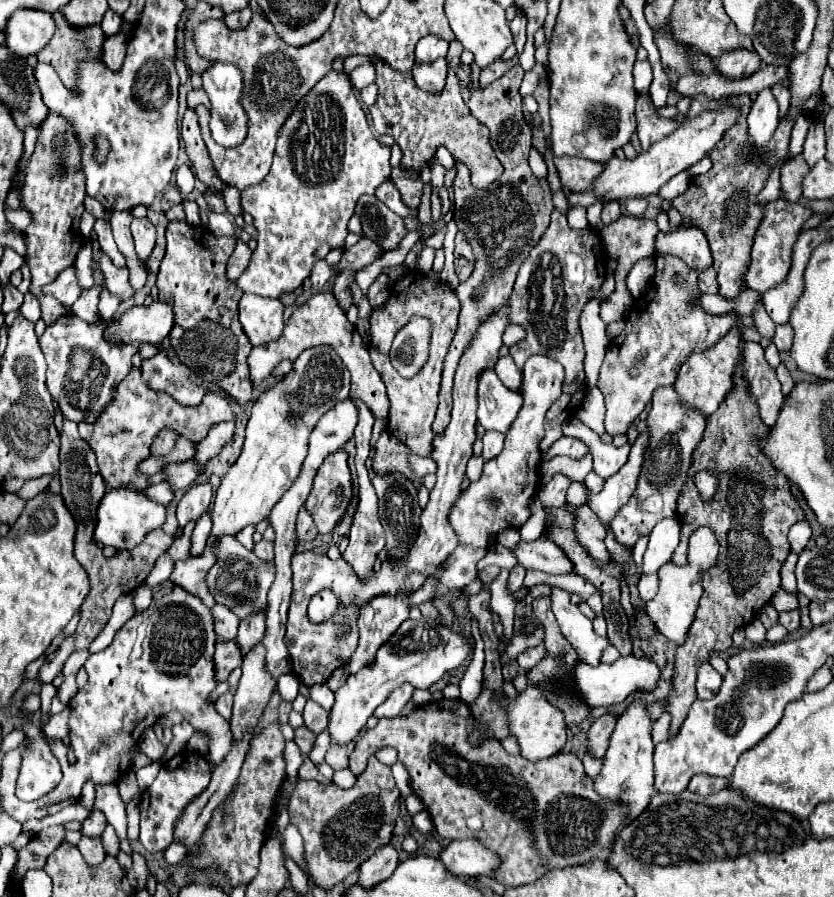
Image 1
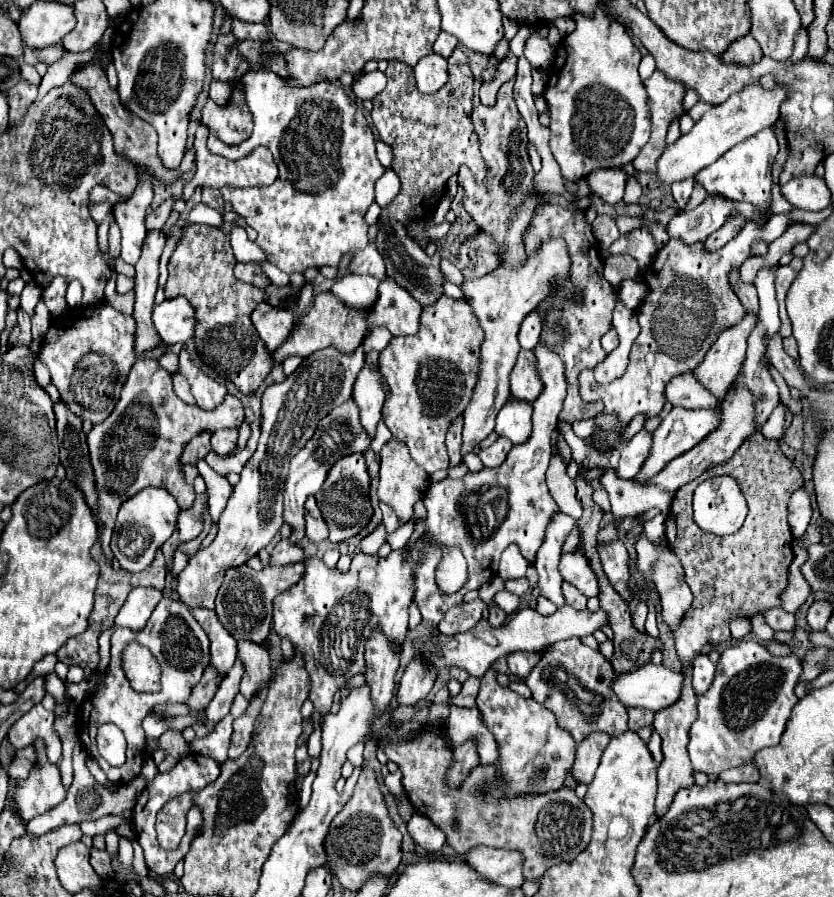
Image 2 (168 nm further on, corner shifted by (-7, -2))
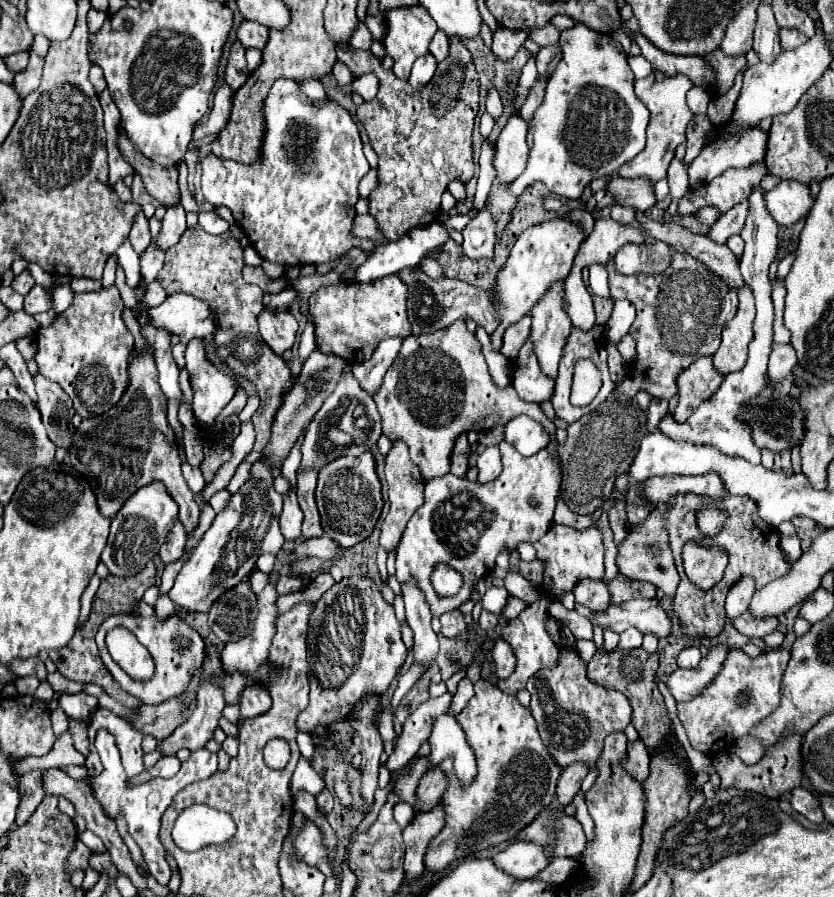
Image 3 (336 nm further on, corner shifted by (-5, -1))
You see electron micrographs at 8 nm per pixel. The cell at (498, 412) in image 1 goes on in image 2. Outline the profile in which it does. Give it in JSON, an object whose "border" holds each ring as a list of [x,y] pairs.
{"border":[[[512,396],[496,416],[496,434],[510,438],[512,444],[526,442],[532,430],[530,416],[532,416],[532,404],[516,400]]]}

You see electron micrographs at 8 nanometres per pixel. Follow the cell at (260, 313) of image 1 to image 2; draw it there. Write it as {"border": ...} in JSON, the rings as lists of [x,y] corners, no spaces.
{"border":[[[260,302],[260,306],[256,306],[256,310],[252,312],[250,318],[270,352],[274,352],[288,338],[288,334],[294,328],[292,310],[276,308],[268,302]]]}

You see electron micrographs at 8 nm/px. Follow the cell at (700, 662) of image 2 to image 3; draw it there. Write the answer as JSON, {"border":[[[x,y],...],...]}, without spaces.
{"border":[[[684,647],[676,657],[676,665],[680,669],[692,669],[700,663],[700,659],[702,659],[702,655],[700,655],[698,647]]]}

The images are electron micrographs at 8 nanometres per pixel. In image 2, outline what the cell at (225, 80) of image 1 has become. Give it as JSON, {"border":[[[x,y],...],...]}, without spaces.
{"border":[[[250,70],[250,72],[242,74],[240,78],[232,80],[232,82],[230,82],[230,88],[232,88],[232,90],[238,90],[238,88],[244,90],[244,98],[246,98],[248,108],[250,108],[252,118],[254,118],[254,132],[252,132],[252,136],[250,136],[248,140],[244,140],[240,146],[224,146],[224,142],[220,142],[220,138],[216,138],[216,134],[210,134],[210,138],[208,138],[208,150],[214,152],[214,154],[220,154],[220,156],[224,156],[224,158],[244,158],[244,156],[246,156],[246,142],[260,142],[262,146],[266,146],[266,148],[272,150],[274,160],[276,160],[276,164],[278,164],[278,172],[280,172],[278,178],[276,178],[276,182],[274,182],[272,186],[266,186],[266,188],[222,188],[222,190],[220,190],[222,196],[224,196],[224,200],[232,202],[232,208],[234,208],[240,216],[244,216],[244,220],[246,220],[248,226],[252,226],[252,228],[258,232],[256,244],[264,250],[268,262],[272,262],[276,268],[280,268],[282,272],[286,272],[286,274],[292,276],[292,274],[304,274],[308,268],[338,266],[340,260],[342,260],[346,254],[350,254],[352,260],[350,260],[350,264],[348,264],[348,272],[354,272],[354,274],[372,274],[372,276],[378,278],[378,280],[388,278],[384,260],[382,260],[382,256],[378,254],[376,244],[370,242],[368,236],[366,236],[368,226],[366,226],[366,222],[364,222],[364,214],[366,214],[368,206],[374,202],[374,184],[376,184],[376,180],[386,172],[386,168],[384,168],[384,166],[378,162],[378,158],[376,158],[376,138],[374,138],[374,134],[372,134],[372,128],[368,126],[368,120],[366,120],[362,108],[344,92],[342,84],[338,84],[338,82],[328,82],[328,80],[326,80],[326,82],[320,82],[320,84],[314,84],[314,86],[308,86],[308,88],[292,90],[292,88],[288,88],[288,86],[282,82],[282,78],[278,78],[274,72],[254,72],[254,70]]]}

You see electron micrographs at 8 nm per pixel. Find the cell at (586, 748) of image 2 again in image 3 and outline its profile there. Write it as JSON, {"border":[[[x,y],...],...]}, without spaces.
{"border":[[[572,763],[562,771],[556,787],[556,797],[562,807],[566,807],[576,797],[586,773],[588,773],[588,767],[584,763]]]}

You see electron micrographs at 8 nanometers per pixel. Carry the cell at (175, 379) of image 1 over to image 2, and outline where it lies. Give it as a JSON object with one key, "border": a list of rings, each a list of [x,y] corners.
{"border":[[[184,348],[178,358],[180,358],[178,360],[178,374],[184,374],[184,378],[188,380],[196,404],[204,410],[216,408],[224,400],[226,388],[222,384],[218,384],[216,380],[208,378],[200,368],[196,368]]]}

